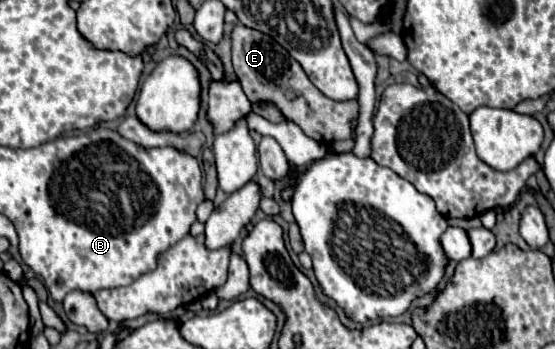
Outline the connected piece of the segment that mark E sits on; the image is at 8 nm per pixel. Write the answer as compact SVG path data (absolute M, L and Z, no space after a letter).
M241 23L235 25L231 33L233 45L233 69L235 75L251 103L269 101L275 103L281 113L297 123L305 135L319 143L333 143L353 137L353 121L359 117L359 103L333 103L333 99L325 97L305 75L301 65L265 33L245 27Z

